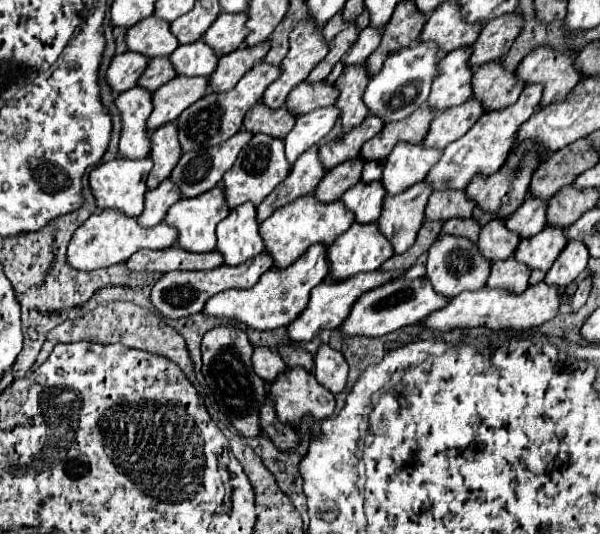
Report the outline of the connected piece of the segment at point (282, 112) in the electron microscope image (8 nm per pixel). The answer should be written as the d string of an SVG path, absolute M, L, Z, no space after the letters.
M256 103L244 117L244 129L252 133L268 133L272 137L284 139L296 123L296 115L292 115L286 105L278 109L270 109L264 103Z

